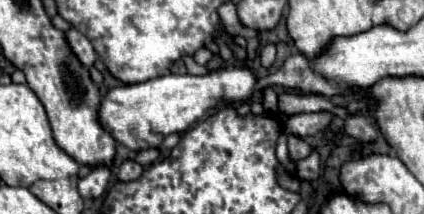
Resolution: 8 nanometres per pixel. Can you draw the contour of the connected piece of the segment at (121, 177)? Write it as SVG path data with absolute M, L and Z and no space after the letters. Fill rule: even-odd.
M125 160L119 168L119 174L117 174L117 180L119 182L131 182L131 180L137 180L143 172L143 166L135 160Z

